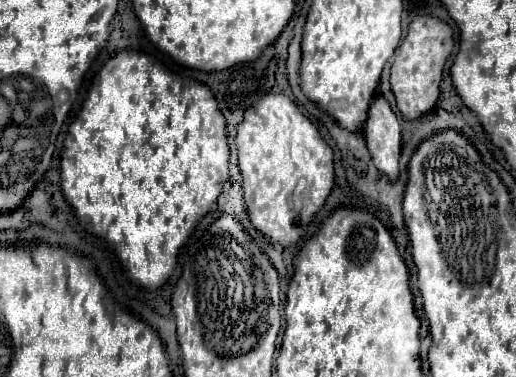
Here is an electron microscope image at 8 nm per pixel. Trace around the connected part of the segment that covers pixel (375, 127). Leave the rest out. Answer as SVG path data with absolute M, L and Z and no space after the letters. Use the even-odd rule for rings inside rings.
M375 95L371 101L367 121L363 125L363 135L375 167L391 181L395 181L399 175L401 129L397 115L383 95Z

